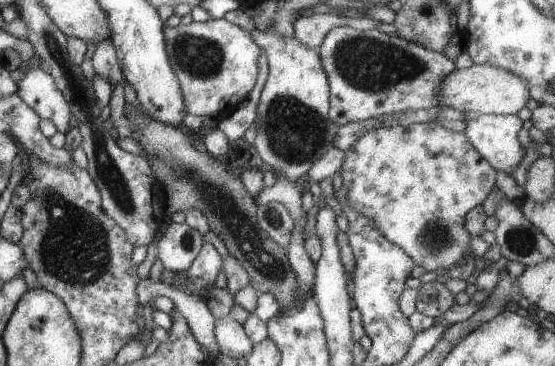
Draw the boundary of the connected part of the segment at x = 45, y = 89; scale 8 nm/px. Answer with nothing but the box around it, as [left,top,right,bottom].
[18,63,72,135]

